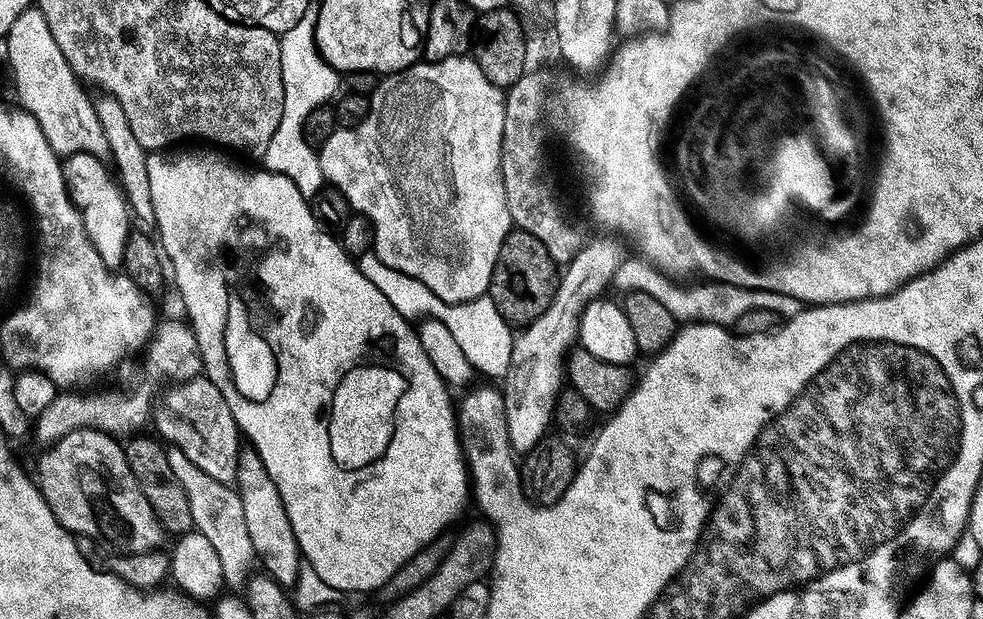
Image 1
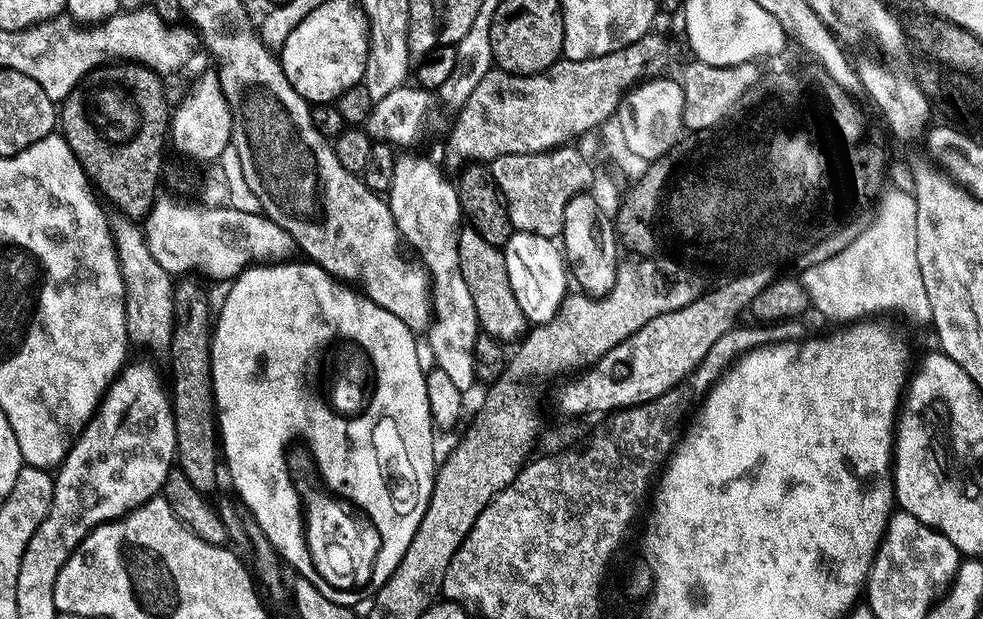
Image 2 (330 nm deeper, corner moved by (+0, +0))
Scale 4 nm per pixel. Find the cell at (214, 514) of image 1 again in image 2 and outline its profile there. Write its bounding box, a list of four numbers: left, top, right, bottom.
[110,215,175,348]

